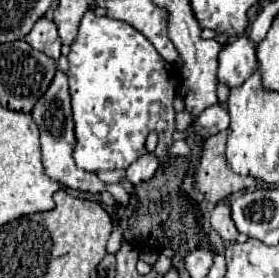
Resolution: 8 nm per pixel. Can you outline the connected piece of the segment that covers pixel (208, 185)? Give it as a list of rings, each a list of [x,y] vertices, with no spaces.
[[[219,132],[205,140],[201,148],[201,160],[195,170],[195,184],[205,196],[205,200],[217,204],[219,200],[225,200],[227,196],[257,188],[257,180],[251,176],[241,176],[229,170],[225,160],[225,142],[229,132]]]

